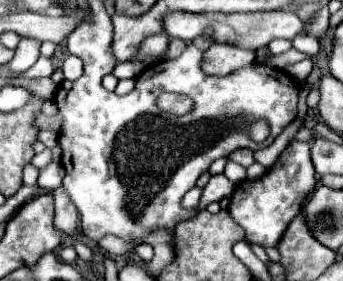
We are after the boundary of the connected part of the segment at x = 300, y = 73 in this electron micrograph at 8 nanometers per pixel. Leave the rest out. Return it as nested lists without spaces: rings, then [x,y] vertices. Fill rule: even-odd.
[[[305,58],[305,60],[297,62],[297,64],[287,66],[287,68],[285,68],[285,72],[287,72],[291,78],[295,78],[297,82],[305,82],[305,80],[307,80],[307,76],[311,74],[311,68],[313,68],[311,58]]]

